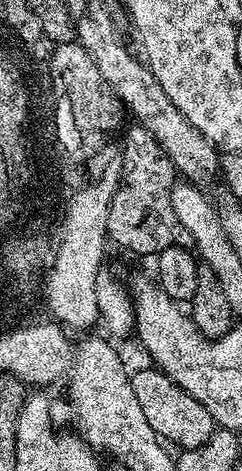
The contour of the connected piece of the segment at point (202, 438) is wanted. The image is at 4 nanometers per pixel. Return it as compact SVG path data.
M154 366L149 367L134 370L130 380L134 396L137 397L138 404L141 405L142 412L145 413L146 420L150 423L150 428L153 428L163 441L171 445L176 444L179 449L193 450L204 446L216 431L210 412L185 390L178 388L160 369Z

